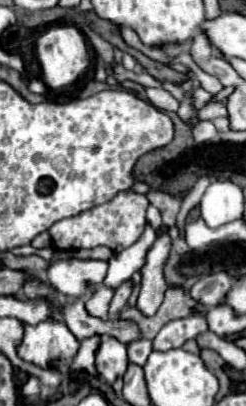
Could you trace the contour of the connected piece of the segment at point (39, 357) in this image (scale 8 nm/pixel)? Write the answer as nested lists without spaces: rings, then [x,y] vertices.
[[[50,319],[38,325],[24,325],[24,339],[18,347],[18,357],[40,367],[70,365],[80,343],[66,329],[64,321]]]

